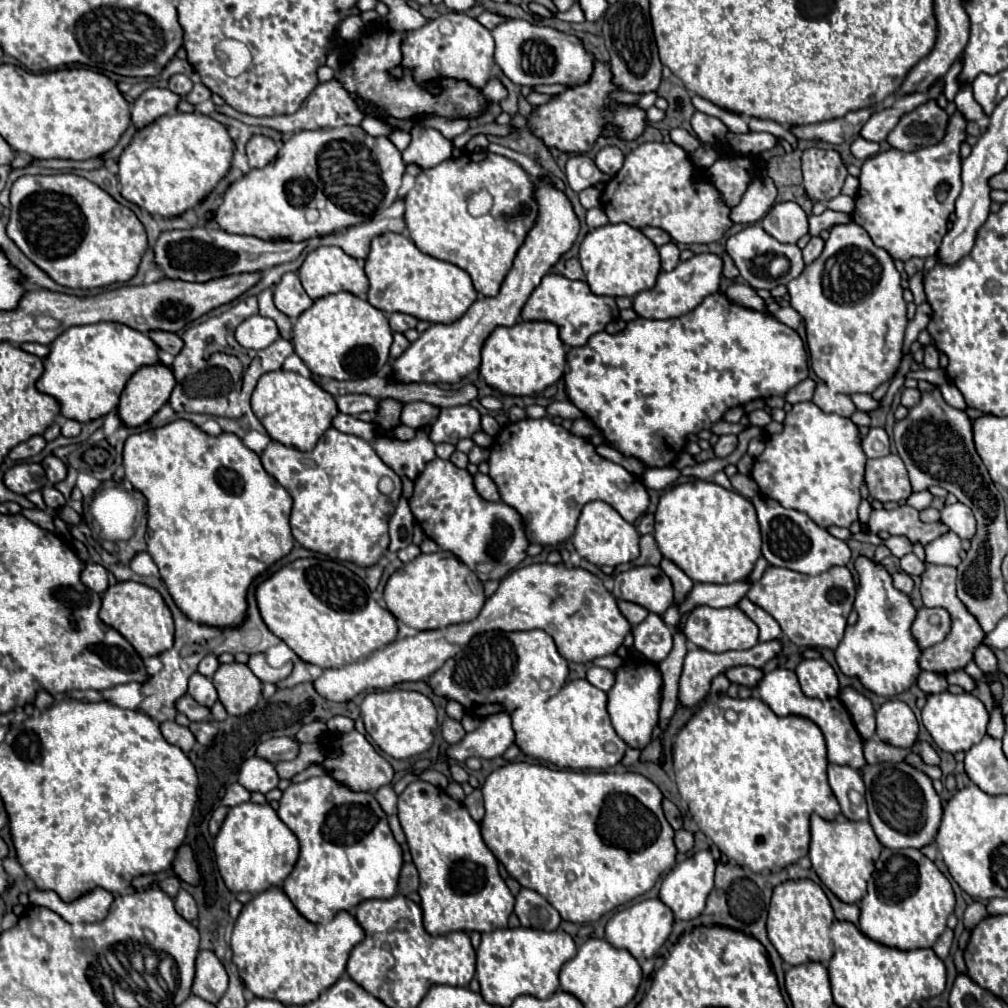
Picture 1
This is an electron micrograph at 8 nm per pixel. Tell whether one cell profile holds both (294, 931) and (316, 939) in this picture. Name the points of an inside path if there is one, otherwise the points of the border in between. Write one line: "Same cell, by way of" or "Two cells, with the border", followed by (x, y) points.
Same cell, by way of (304, 932)

